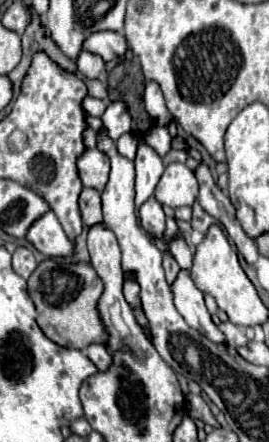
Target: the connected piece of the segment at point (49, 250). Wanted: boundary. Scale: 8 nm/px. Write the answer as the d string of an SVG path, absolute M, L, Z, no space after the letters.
M51 211L43 213L43 217L31 225L25 239L47 257L67 257L73 251L73 243L67 239L59 219Z

